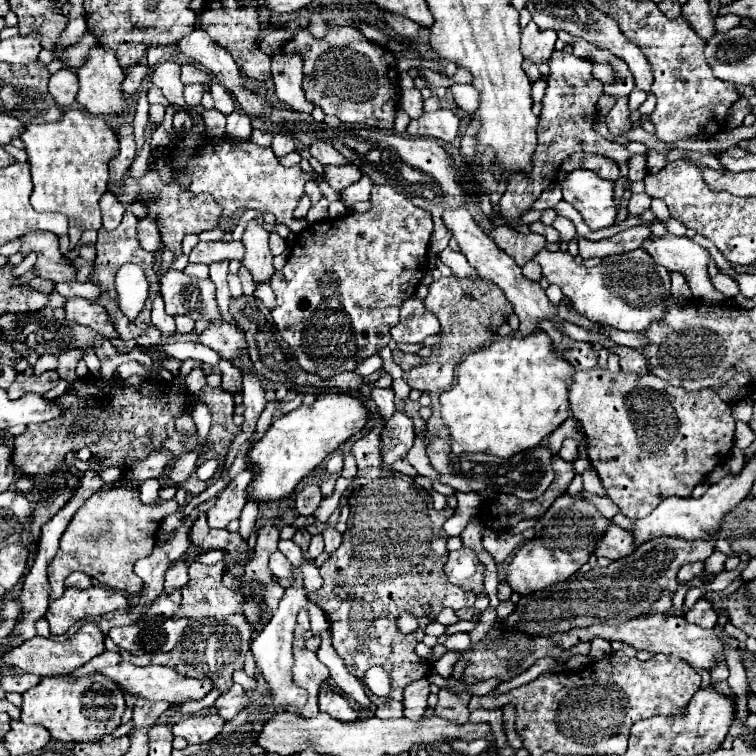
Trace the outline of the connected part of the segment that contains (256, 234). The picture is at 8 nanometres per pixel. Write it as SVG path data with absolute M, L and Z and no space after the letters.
M250 220L244 232L244 246L246 246L246 258L244 268L252 274L256 284L268 282L272 274L276 274L276 268L272 266L272 252L268 248L268 232L256 222Z

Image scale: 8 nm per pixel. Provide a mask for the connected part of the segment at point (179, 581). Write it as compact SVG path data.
M178 560L164 574L164 590L166 592L180 590L186 582L188 582L188 564L184 560Z

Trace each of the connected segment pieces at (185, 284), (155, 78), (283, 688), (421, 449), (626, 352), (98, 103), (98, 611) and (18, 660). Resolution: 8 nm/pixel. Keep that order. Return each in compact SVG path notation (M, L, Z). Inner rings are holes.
M170 270L162 276L160 280L160 292L162 298L166 302L166 312L170 316L190 316L194 322L196 320L206 320L208 324L222 324L222 316L220 312L216 312L216 286L212 284L212 280L198 280L192 276L186 276L184 272L176 272Z
M176 62L158 64L152 74L152 82L156 88L162 90L162 94L166 96L166 100L170 104L178 104L178 106L186 108L186 102L182 96L184 84L180 82L180 66Z
M292 566L292 578L294 578L294 582L292 582L292 586L288 586L284 590L284 596L282 596L280 606L274 612L272 620L252 640L252 654L254 654L256 666L262 670L266 682L270 684L274 704L280 706L280 708L286 708L288 704L296 704L298 708L302 708L306 704L306 700L308 700L308 694L300 686L296 686L294 680L292 680L292 636L294 636L296 616L306 606L306 602L310 602L310 600L308 600L306 592L304 592L304 586L300 584L300 568Z
M426 432L416 434L414 446L410 448L406 460L416 468L416 472L418 472L420 476L426 476L426 478L430 478L430 480L438 480L438 474L432 470L430 460L428 460L428 456L426 456L426 444L424 444L424 438L422 438L424 434L426 434Z
M617 346L608 348L608 351L618 356L620 367L624 372L634 372L640 376L648 372L646 357L637 349Z
M94 46L84 68L78 70L80 90L78 102L90 114L124 114L128 112L126 96L120 88L124 70L114 52L104 46Z
M90 586L88 590L66 588L66 592L48 606L44 620L48 620L50 632L58 636L64 634L78 620L102 616L118 608L128 608L126 596L118 590L102 586Z
M86 622L72 638L68 638L64 642L34 636L32 640L24 642L22 646L6 652L2 656L2 660L6 666L14 666L26 674L36 674L36 676L44 678L44 676L56 676L56 674L70 674L72 670L84 666L88 660L92 660L94 656L98 656L102 652L104 652L104 634L98 630L98 626L94 622Z

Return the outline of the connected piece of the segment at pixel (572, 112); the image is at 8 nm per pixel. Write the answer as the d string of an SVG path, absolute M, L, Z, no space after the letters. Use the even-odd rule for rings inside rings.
M554 50L548 60L548 66L550 66L548 88L542 100L542 114L538 124L538 146L532 156L532 170L528 174L512 172L512 176L508 176L508 186L500 200L500 210L506 220L516 220L524 212L528 212L532 202L540 196L540 192L556 182L562 162L574 152L602 154L618 164L626 164L632 158L632 154L626 150L624 144L606 140L592 128L598 114L596 102L602 96L602 82L592 76L592 62L586 58L578 58L574 54Z

